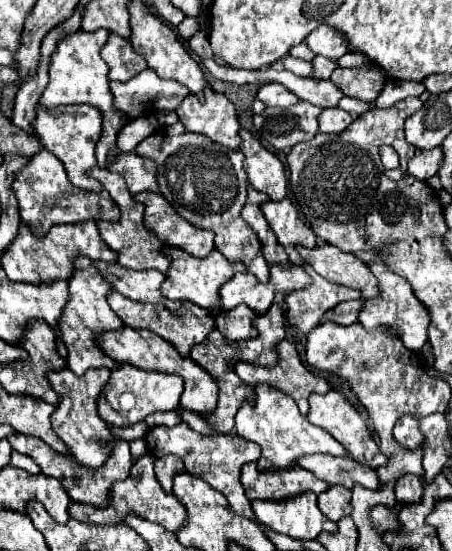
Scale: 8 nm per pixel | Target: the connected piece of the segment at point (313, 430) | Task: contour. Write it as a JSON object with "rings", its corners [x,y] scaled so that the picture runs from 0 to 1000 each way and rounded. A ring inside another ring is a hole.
{"rings":[[[573,699],[564,706],[564,713],[569,713],[564,735],[542,731],[524,746],[520,782],[524,782],[524,789],[533,789],[546,800],[560,800],[577,811],[577,829],[569,837],[577,855],[653,848],[662,829],[688,826],[688,822],[728,822],[728,826],[741,826],[741,829],[746,826],[750,829],[772,826],[772,822],[763,822],[763,811],[750,800],[741,800],[728,786],[688,771],[684,760],[662,750],[653,728],[639,717],[631,717],[626,710],[604,706],[595,699]]]}

